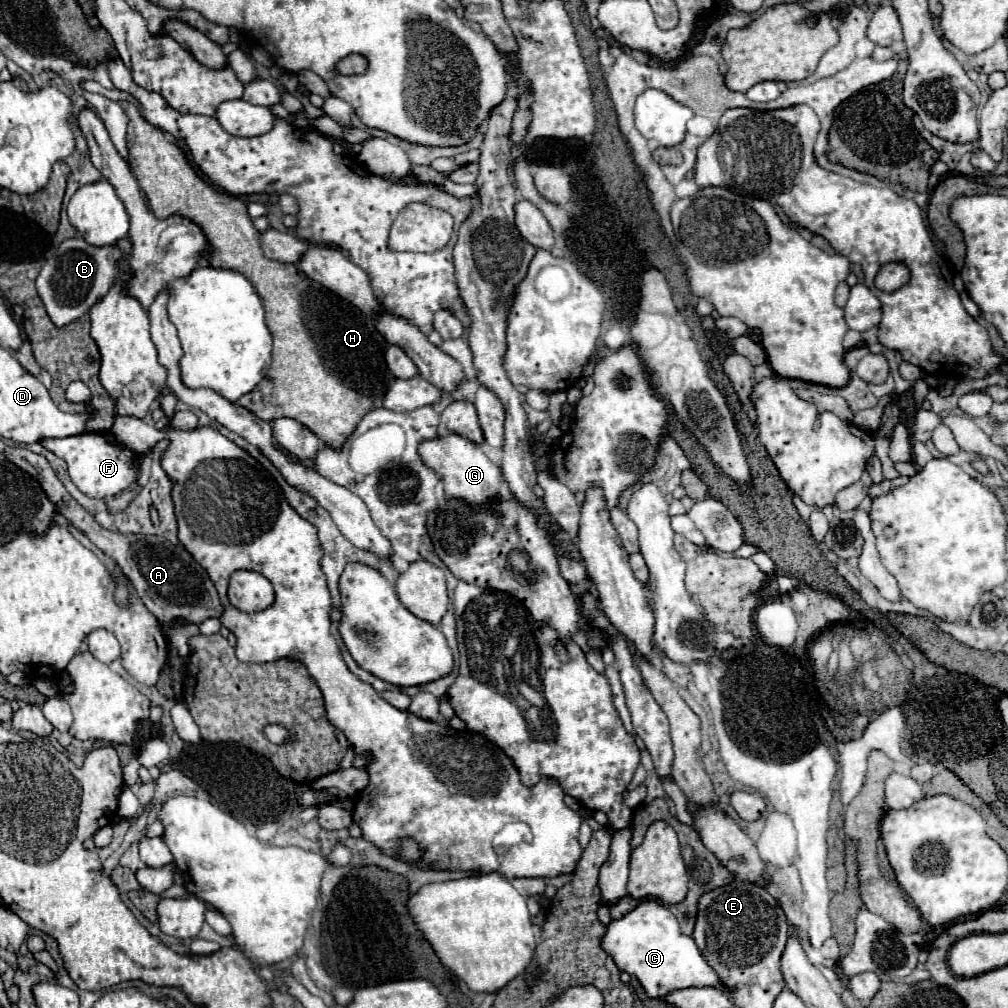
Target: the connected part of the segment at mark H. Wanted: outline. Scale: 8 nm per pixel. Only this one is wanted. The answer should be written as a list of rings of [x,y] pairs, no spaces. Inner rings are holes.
[[[121,100],[121,108],[129,118],[127,162],[137,176],[153,214],[157,218],[181,214],[197,222],[211,244],[211,266],[245,274],[265,304],[265,322],[273,334],[273,364],[261,384],[257,384],[257,388],[249,394],[241,396],[235,404],[251,410],[265,422],[279,420],[281,416],[293,418],[305,424],[305,428],[309,428],[327,446],[341,450],[345,438],[355,432],[361,418],[383,402],[391,380],[385,364],[387,342],[375,330],[373,318],[321,284],[311,282],[301,294],[305,322],[301,324],[297,288],[301,288],[303,274],[295,268],[295,264],[283,264],[263,256],[259,232],[253,228],[253,222],[247,214],[247,204],[237,196],[219,192],[205,182],[187,162],[181,148],[169,142],[163,130],[151,126],[139,114],[135,104]]]

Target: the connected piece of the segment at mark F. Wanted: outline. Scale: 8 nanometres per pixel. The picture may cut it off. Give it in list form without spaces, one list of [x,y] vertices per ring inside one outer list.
[[[85,432],[85,434],[61,438],[61,440],[59,438],[39,440],[39,444],[67,462],[69,476],[71,476],[73,484],[83,494],[87,494],[89,498],[111,498],[111,496],[117,496],[121,490],[129,488],[137,480],[139,470],[141,470],[139,464],[141,464],[143,456],[135,454],[127,446],[117,444],[117,440],[111,434],[107,434],[107,432],[97,432],[97,434],[95,432]]]

